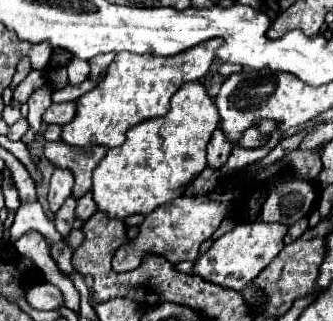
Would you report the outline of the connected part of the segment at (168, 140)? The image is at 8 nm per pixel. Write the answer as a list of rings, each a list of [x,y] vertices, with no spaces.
[[[200,82],[182,86],[170,102],[170,112],[160,118],[144,120],[128,130],[126,142],[118,148],[106,152],[98,170],[94,170],[92,196],[100,212],[110,214],[110,218],[126,218],[132,214],[150,214],[154,208],[178,198],[194,182],[194,178],[206,168],[206,144],[212,138],[212,132],[218,128],[218,108],[214,100],[206,94]]]

